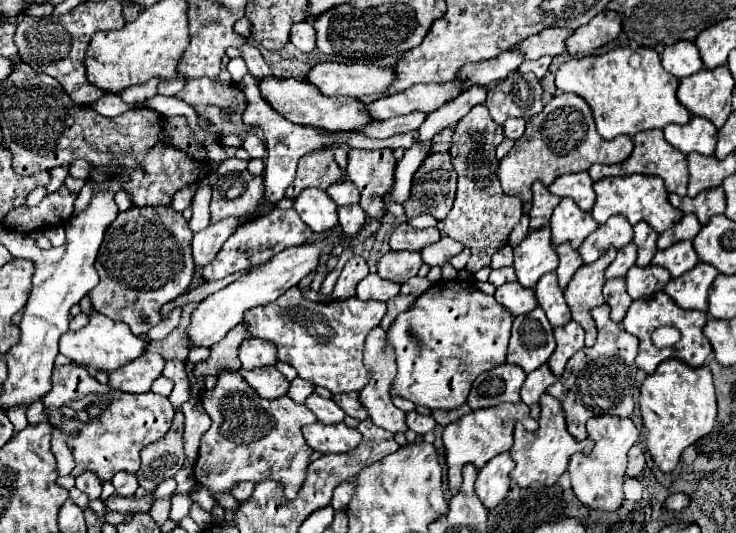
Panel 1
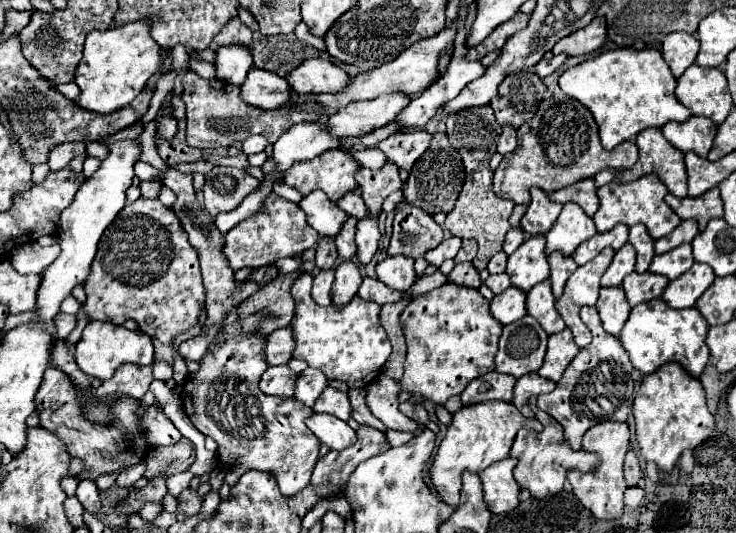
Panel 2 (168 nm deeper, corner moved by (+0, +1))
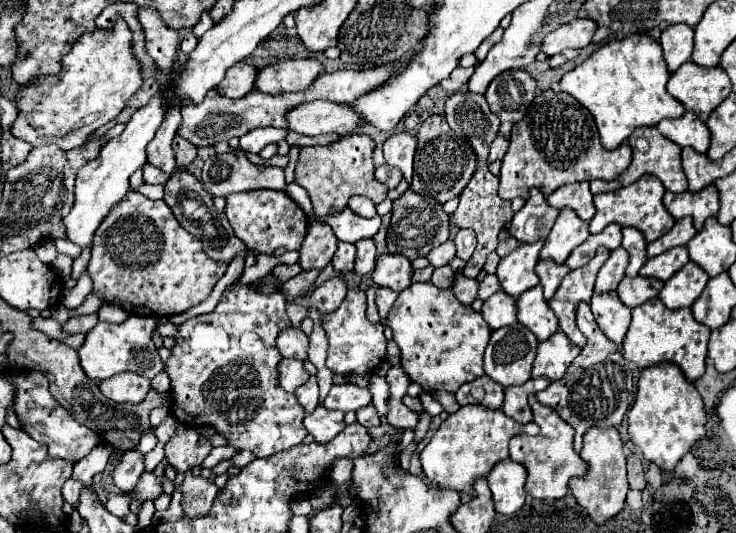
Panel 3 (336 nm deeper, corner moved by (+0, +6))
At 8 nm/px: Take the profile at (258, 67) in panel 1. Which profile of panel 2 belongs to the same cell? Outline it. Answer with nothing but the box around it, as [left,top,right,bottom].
[214,19,252,51]

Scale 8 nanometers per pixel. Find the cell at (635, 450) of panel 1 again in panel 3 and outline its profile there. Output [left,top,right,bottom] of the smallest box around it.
[628,454,646,490]

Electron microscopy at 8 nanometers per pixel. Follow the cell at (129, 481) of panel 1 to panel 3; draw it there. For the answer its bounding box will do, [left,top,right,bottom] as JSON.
[112,452,144,494]

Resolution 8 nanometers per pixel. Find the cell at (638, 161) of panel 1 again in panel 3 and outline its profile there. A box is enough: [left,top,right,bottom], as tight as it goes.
[590,126,688,194]

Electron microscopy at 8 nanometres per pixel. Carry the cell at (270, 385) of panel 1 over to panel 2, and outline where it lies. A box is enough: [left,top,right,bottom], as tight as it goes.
[260,365,296,397]

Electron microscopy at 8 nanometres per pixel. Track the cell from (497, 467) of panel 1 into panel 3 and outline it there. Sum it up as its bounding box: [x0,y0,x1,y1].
[488,460,526,514]

